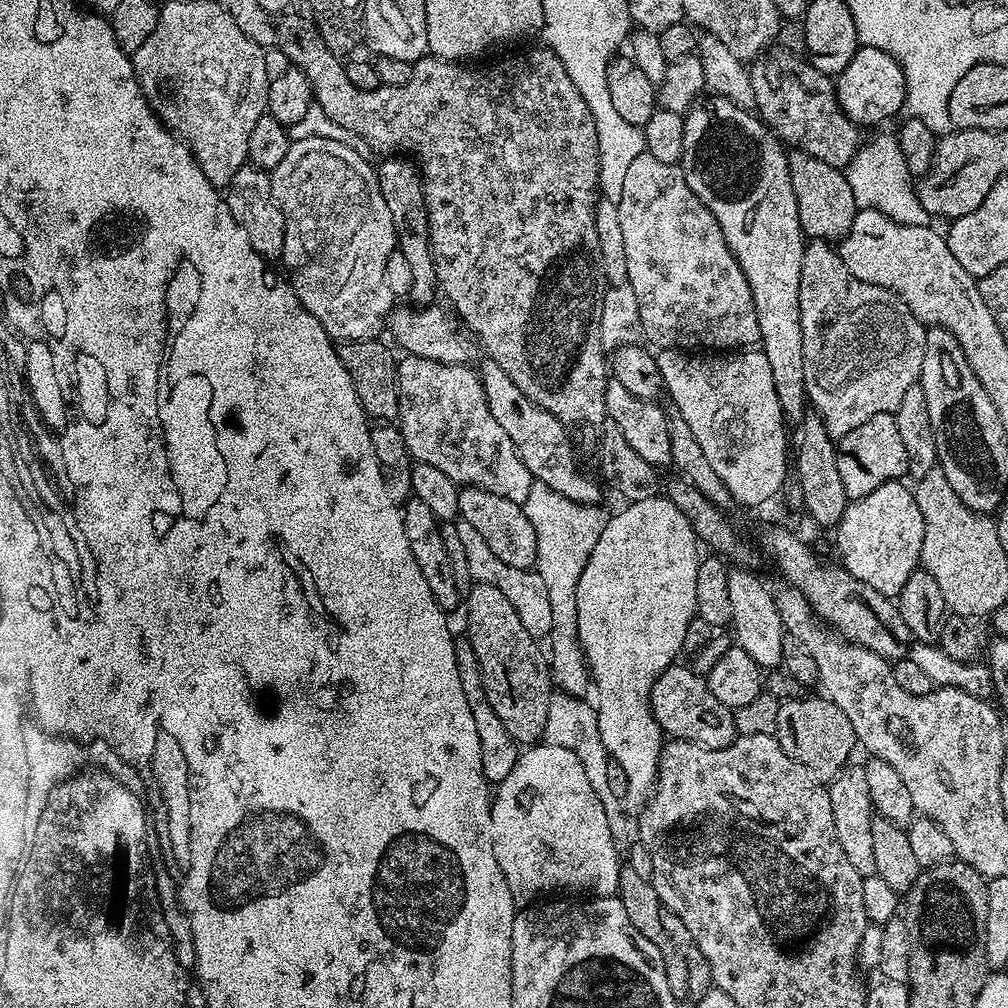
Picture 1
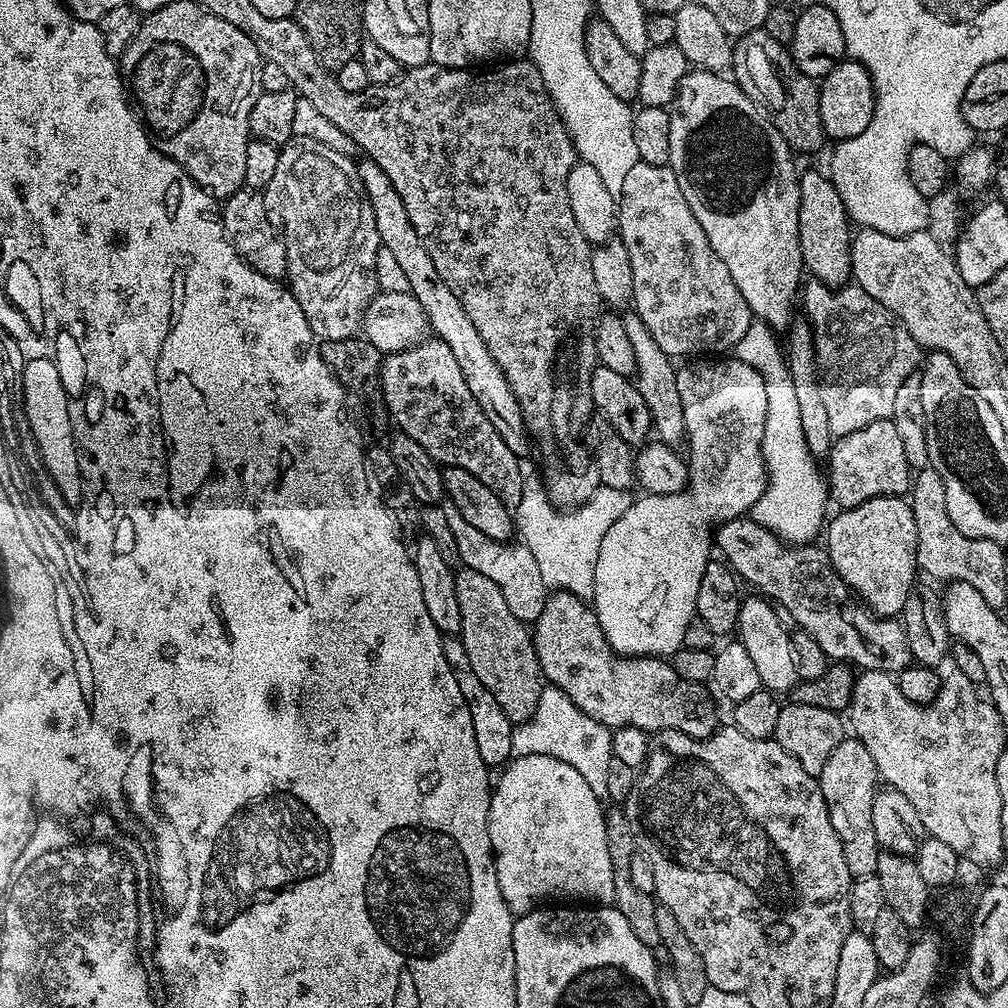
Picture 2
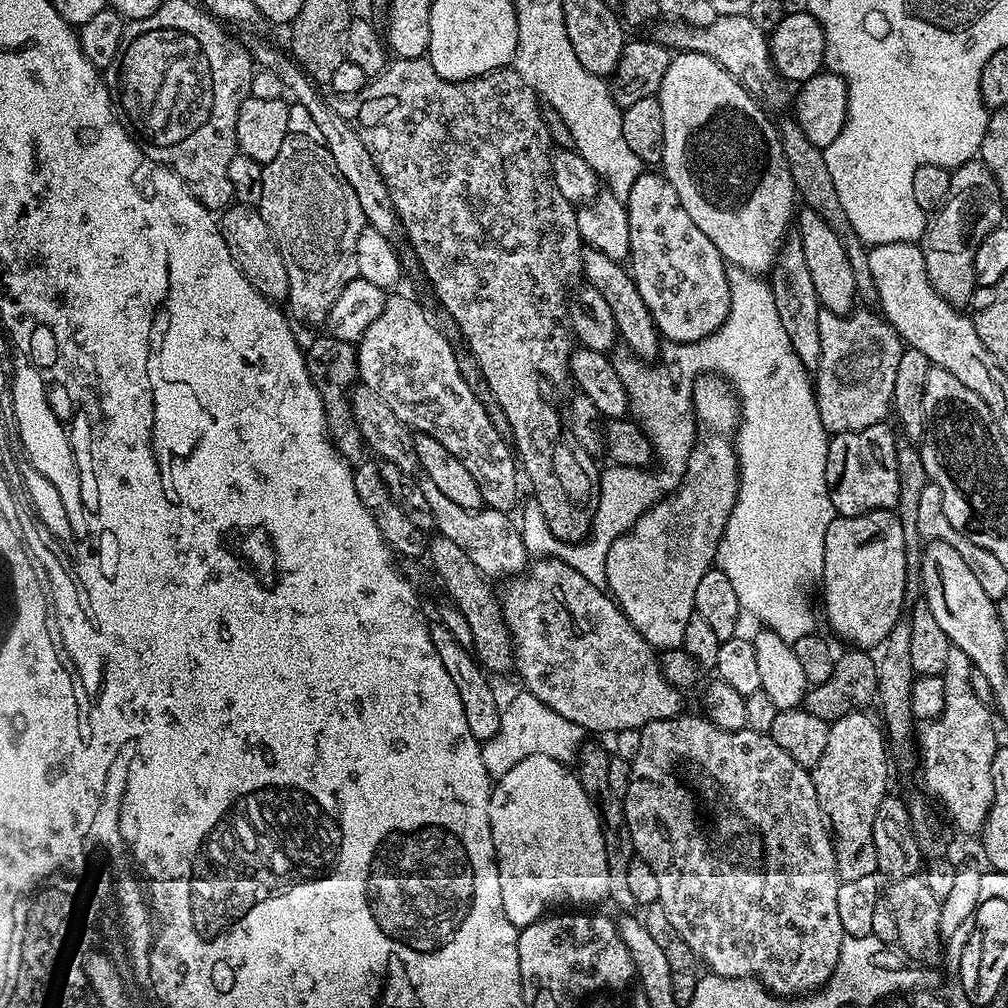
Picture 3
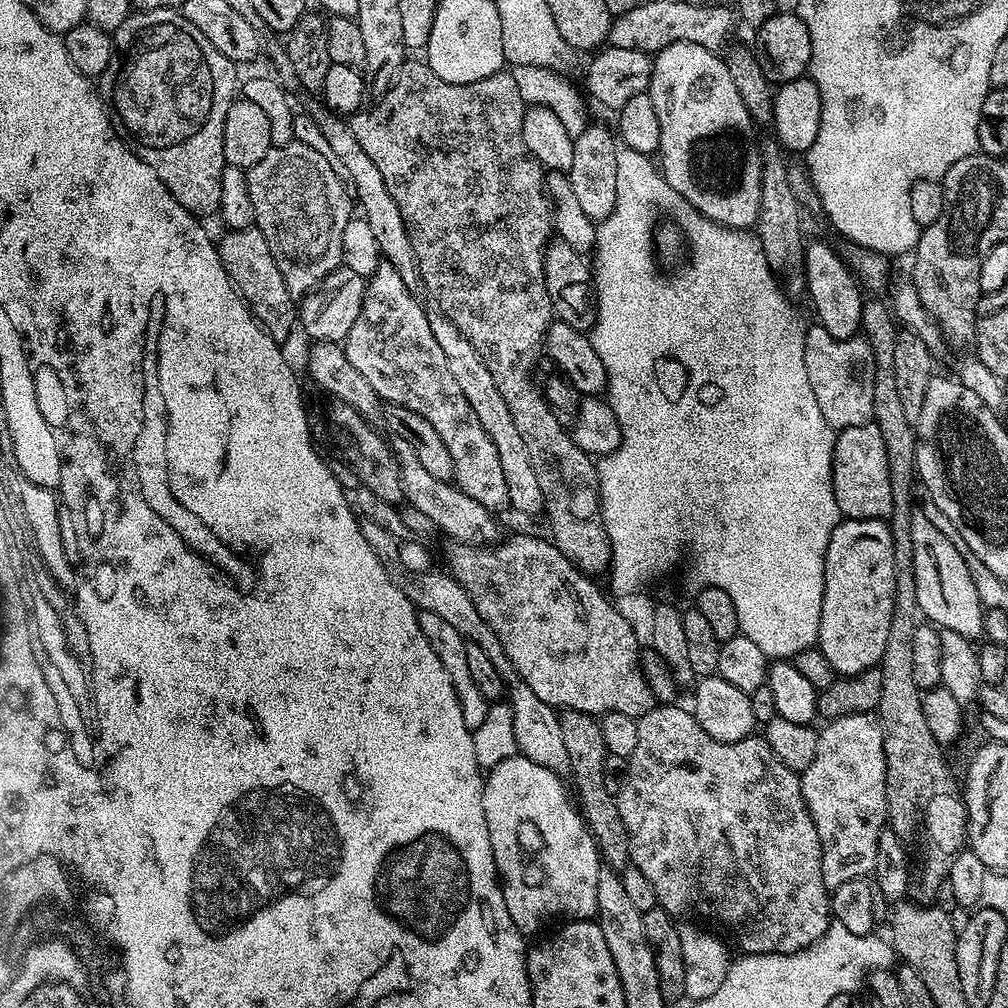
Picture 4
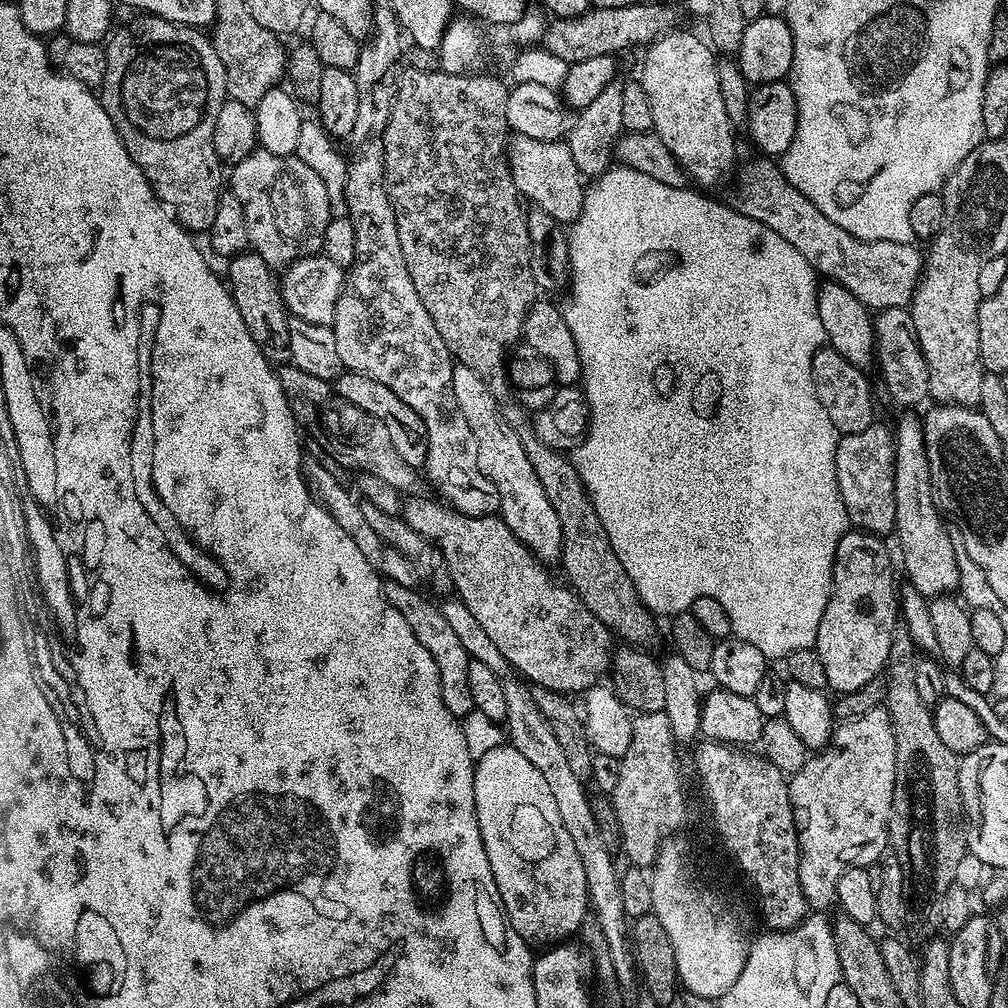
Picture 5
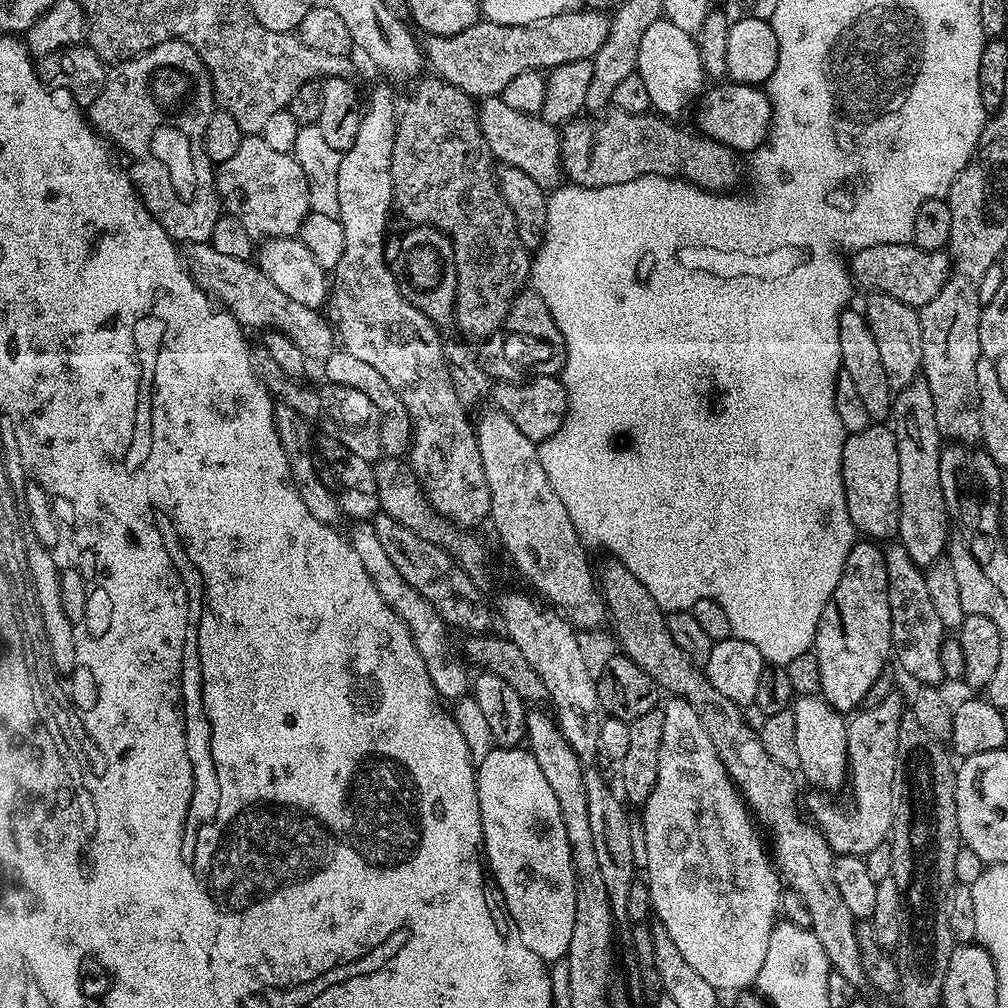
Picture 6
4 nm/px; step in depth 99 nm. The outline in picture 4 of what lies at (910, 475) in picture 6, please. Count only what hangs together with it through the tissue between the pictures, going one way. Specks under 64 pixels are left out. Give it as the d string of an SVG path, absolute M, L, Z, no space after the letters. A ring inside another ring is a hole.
M916 510L910 527L911 541L914 544L914 581L917 590L917 604L920 615L931 622L937 629L954 630L954 634L962 634L967 640L975 641L984 636L983 602L978 598L978 590L974 590L974 578L970 578L970 570L964 561L964 552L923 511Z

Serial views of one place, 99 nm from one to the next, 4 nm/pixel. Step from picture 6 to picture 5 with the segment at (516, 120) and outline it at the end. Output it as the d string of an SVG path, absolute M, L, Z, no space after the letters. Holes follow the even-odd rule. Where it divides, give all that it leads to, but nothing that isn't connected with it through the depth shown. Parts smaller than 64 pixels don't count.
M513 135L506 155L514 186L529 205L550 214L550 218L554 218L562 226L571 225L572 221L578 218L582 210L586 184L563 139L539 140Z

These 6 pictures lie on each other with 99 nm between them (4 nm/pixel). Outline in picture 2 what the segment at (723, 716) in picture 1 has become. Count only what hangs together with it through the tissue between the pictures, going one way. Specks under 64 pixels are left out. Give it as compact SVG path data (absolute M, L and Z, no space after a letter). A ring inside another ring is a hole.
M563 590L553 591L545 600L542 614L538 614L531 634L541 677L549 685L564 691L579 710L602 726L611 730L629 728L649 734L669 728L699 740L706 739L716 731L716 704L712 701L713 693L705 685L686 682L686 678L682 678L682 674L678 674L667 659L659 656L621 656L613 652L608 639L602 634L595 611L581 597Z

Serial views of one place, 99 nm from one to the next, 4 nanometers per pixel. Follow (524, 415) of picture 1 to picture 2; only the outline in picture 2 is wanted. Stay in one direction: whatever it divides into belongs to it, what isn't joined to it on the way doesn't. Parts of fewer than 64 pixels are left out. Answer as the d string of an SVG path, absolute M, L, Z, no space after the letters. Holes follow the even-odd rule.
M364 158L357 163L356 170L363 195L366 197L367 207L371 208L374 214L374 226L378 226L380 243L383 248L390 250L390 254L394 254L394 259L405 272L408 291L414 298L418 298L418 306L422 306L426 314L431 335L437 340L446 342L446 346L450 346L458 362L458 370L462 370L462 378L466 378L466 387L470 389L470 394L474 394L474 402L482 406L482 414L490 418L490 426L498 430L498 438L502 438L502 442L510 446L515 456L524 458L528 448L530 452L530 437L524 426L518 400L514 390L510 390L510 384L506 382L500 367L494 362L494 356L490 354L490 350L486 350L486 342L482 342L482 334L478 334L474 322L470 322L470 314L466 314L454 290L450 290L442 274L434 270L434 261L430 259L430 254L426 254L426 246L422 246L422 238L414 234L414 226L410 226L410 214L406 214L406 206L402 206L402 198L398 198L382 166L378 166L378 162Z

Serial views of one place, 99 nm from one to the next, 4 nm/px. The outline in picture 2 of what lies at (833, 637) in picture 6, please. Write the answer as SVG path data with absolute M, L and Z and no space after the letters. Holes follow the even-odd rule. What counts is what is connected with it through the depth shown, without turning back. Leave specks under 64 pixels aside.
M879 496L837 513L826 524L826 551L834 570L846 581L865 608L877 616L899 617L918 577L918 530L914 526L911 503L904 496Z

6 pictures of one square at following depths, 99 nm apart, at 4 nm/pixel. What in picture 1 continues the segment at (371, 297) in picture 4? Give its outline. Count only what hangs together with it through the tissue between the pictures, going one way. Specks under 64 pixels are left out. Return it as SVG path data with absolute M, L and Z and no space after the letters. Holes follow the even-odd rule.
M405 355L396 365L396 385L398 386L398 427L404 444L408 447L408 455L413 461L435 466L446 474L458 486L471 486L490 490L490 494L498 494L502 498L510 498L510 502L523 505L526 494L530 494L533 479L530 470L526 470L526 462L518 458L518 450L514 450L514 442L510 442L506 430L498 426L494 414L490 414L490 406L486 406L484 387L480 385L480 377L475 371L468 369L467 363L443 364L430 358Z

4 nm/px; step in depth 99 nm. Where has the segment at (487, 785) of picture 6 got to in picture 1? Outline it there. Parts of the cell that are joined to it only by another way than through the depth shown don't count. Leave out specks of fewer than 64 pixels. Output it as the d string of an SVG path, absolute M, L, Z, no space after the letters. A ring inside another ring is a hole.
M537 742L525 747L514 762L514 770L506 774L506 778L499 781L497 790L492 796L492 817L490 818L490 834L494 846L494 858L498 858L498 866L506 878L506 886L510 886L510 894L518 906L527 906L541 898L551 897L553 894L571 894L576 898L591 898L594 896L615 896L620 886L621 857L616 855L614 842L611 841L610 829L606 824L606 813L602 810L602 802L598 800L594 789L586 778L585 767L578 756L566 750L565 747L554 746L545 742Z

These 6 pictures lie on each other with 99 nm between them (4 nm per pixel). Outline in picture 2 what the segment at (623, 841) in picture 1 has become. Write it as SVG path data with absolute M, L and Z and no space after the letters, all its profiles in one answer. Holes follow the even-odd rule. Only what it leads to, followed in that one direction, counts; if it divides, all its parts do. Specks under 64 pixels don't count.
M548 684L541 689L539 701L532 715L513 727L512 756L546 754L558 758L582 774L582 778L585 778L594 791L594 796L605 801L610 792L610 766L614 764L612 733L611 729L595 722L594 718L579 710L564 691Z

